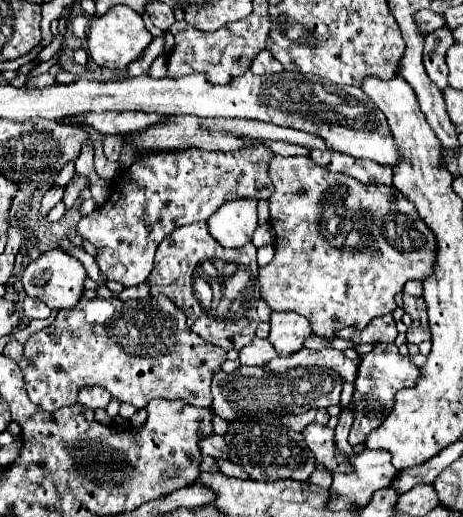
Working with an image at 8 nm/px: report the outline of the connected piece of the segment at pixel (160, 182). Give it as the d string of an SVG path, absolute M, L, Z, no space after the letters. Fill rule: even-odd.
M248 144L246 148L240 148L240 150L236 150L236 152L208 152L208 150L200 150L200 148L188 148L188 150L182 150L182 152L146 152L144 156L138 156L138 160L136 160L130 168L120 173L114 190L112 190L112 196L108 198L108 202L106 202L104 206L96 208L90 216L84 216L84 218L78 222L78 228L76 228L76 230L78 230L78 234L80 234L82 238L90 240L90 242L98 248L98 258L96 258L96 262L98 262L98 266L100 266L100 272L102 272L108 280L116 280L116 282L120 282L122 286L138 286L138 284L142 284L142 282L148 278L148 274L152 272L154 252L156 252L158 244L160 244L172 230L176 230L176 228L180 228L180 226L186 226L186 224L192 224L192 222L198 222L198 220L208 220L208 218L210 218L224 202L228 202L228 200L236 200L236 198L266 200L266 198L272 194L272 182L270 182L270 176L268 176L268 164L270 164L272 156L274 156L274 154L268 152L268 148L264 148L262 144ZM164 212L170 216L170 220L172 220L170 224L172 224L174 228L162 228L162 224L168 222L168 218L164 220Z

